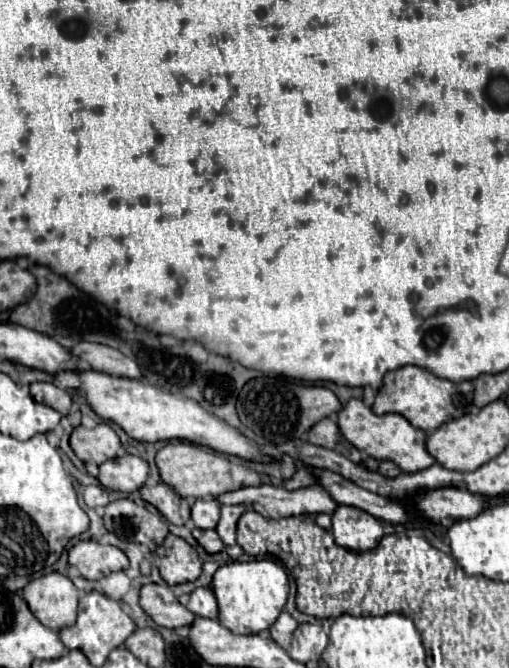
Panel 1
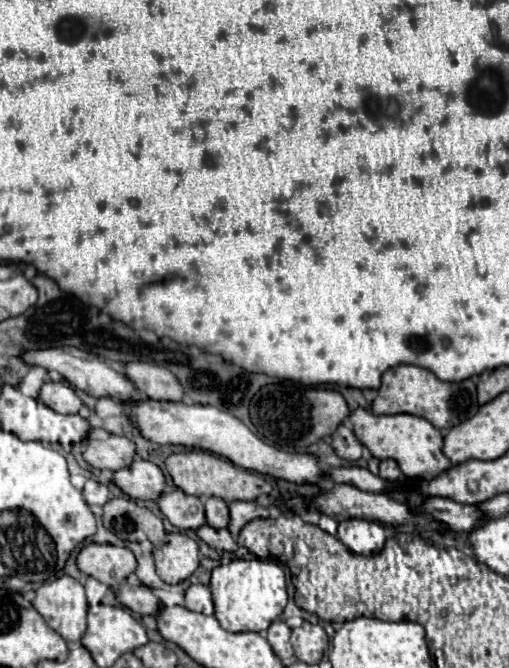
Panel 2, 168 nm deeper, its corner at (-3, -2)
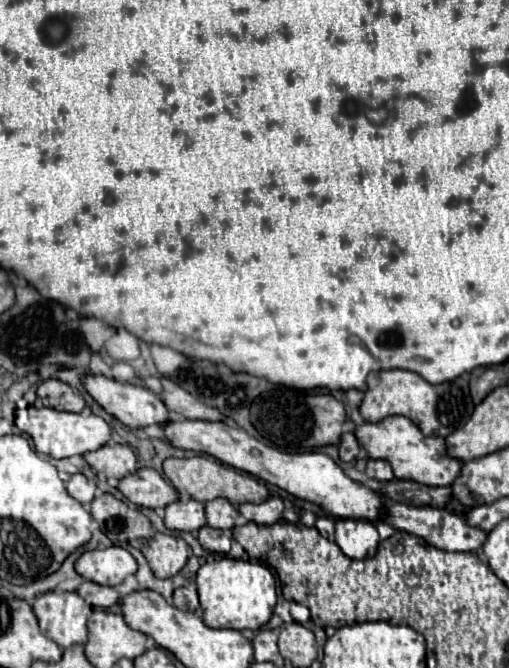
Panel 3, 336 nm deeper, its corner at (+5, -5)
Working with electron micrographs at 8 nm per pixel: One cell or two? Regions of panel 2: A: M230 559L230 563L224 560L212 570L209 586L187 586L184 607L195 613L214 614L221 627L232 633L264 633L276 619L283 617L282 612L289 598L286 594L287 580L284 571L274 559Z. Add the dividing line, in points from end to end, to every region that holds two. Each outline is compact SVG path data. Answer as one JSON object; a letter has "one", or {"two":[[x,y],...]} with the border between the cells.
{"A":{"two":[[209,586],[212,600],[213,613]]}}

